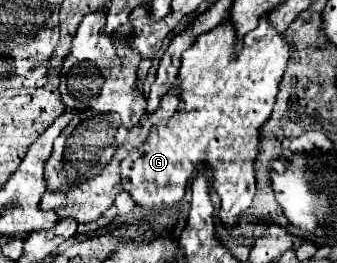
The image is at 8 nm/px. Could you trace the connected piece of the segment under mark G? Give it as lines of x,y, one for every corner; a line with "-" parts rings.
262,18
262,20
260,20
260,26
244,36
244,46
242,46
240,56
234,56
234,54
232,54
234,42
236,42
236,32
232,30
232,26
222,24
222,26
214,28
214,30
210,30
210,32
202,34
202,36
196,40
196,44
182,54
182,66
180,66
180,72
178,72
180,104
178,104
176,114
172,116
170,122
160,122
160,124
156,124
154,130
152,130
150,140
148,140
146,144
138,146
136,150
132,150
132,152
122,160
122,164
120,164
120,170
122,170
122,188
124,188
124,192
128,192
128,194
132,196
132,200
134,200
140,208
166,208
166,206
178,204
178,202
184,198
184,192
186,192
186,186
188,186
190,178
194,178
194,176
196,176
196,170
200,170
200,168
212,170
212,186
214,186
214,190
216,190
216,194
220,196
220,202
222,202
218,216
220,216
220,220
224,222
224,226
226,226
228,230
232,230
232,228
236,226
240,214
250,208
252,198
254,198
254,192
256,192
256,188
254,188
254,182
256,182
256,180
254,180
254,168
252,168
252,164
254,164
254,158
256,158
256,152
258,152
258,130
260,130
260,126
268,120
268,116
272,114
272,108
274,108
274,102
276,102
276,94
278,94
278,84
280,84
280,80
282,80
282,74
284,74
284,68
286,68
286,62
288,62
288,44
286,44
284,36
282,36
280,32
276,32
276,30
268,24
268,18

